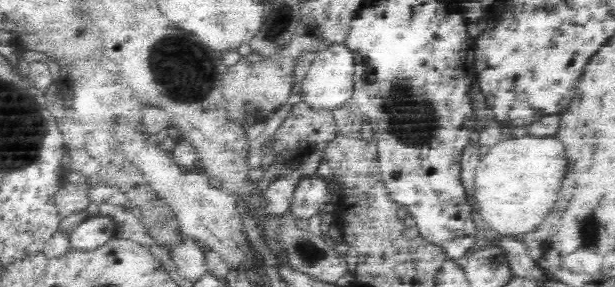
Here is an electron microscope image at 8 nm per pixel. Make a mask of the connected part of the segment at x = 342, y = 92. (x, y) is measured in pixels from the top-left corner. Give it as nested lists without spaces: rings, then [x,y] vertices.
[[[344,44],[329,45],[327,50],[315,55],[315,59],[301,80],[296,99],[305,102],[313,111],[332,111],[344,103],[352,102],[354,92],[354,60]]]

